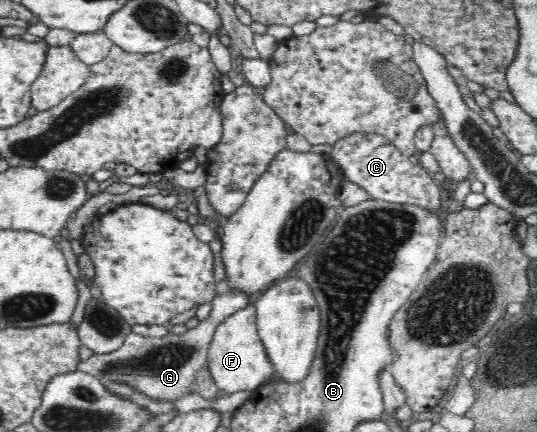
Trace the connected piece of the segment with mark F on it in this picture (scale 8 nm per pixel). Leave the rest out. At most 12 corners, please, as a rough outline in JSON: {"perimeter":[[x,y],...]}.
{"perimeter":[[248,304],[214,327],[206,368],[225,395],[253,391],[270,363]]}

